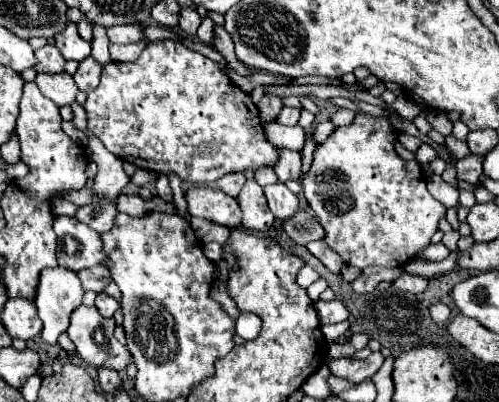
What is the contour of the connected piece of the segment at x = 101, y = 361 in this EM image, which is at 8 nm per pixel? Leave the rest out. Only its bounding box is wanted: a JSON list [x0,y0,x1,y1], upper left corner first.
[67,304,133,372]

